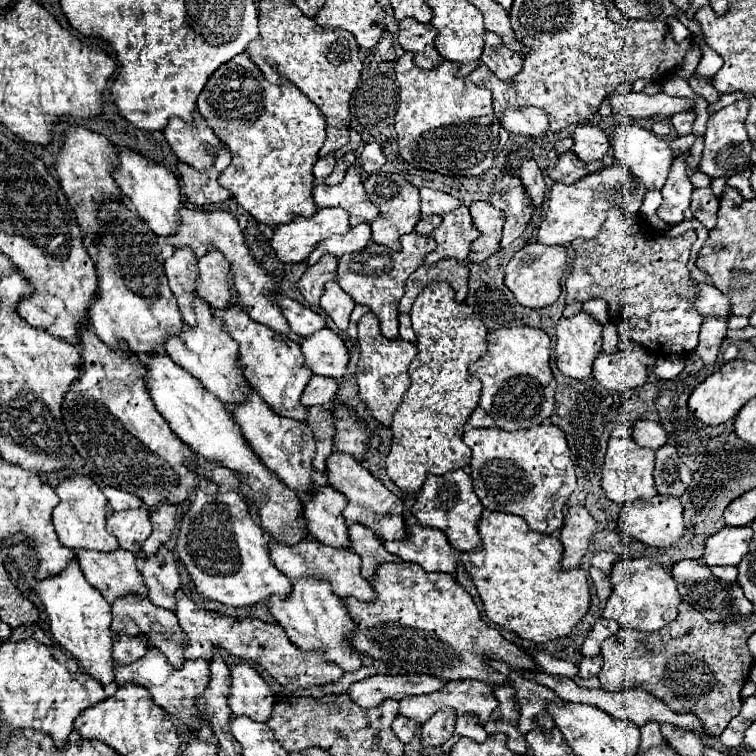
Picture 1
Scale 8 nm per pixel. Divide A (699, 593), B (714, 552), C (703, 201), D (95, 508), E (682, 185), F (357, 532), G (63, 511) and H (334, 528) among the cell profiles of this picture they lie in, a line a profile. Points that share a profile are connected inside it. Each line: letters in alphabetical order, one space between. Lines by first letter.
A
B
C
D G
E
F
H

